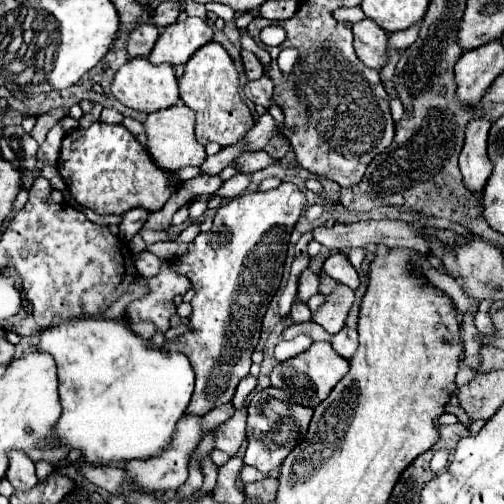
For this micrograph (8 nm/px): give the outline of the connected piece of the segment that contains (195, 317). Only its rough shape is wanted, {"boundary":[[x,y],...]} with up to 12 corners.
{"boundary":[[293,182],[217,210],[173,268],[195,286],[169,350],[195,370],[189,414],[249,374],[289,236]]}

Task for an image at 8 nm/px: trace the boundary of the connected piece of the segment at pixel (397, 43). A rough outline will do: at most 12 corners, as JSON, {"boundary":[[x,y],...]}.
{"boundary":[[419,24],[391,32],[387,46],[405,50],[417,40]]}

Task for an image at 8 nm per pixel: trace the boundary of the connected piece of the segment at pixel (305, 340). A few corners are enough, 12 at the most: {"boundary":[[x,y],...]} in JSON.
{"boundary":[[309,336],[275,346],[275,360],[285,362],[311,346]]}

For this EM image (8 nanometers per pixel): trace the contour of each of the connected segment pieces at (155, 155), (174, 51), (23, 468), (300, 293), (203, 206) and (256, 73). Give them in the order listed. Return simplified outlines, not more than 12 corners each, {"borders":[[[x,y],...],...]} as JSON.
{"borders":[[[175,104],[147,114],[147,150],[157,166],[201,166],[193,112]],[[201,18],[169,24],[149,60],[185,64],[213,40]],[[11,452],[5,478],[15,490],[37,484],[35,464],[23,452]],[[305,268],[299,276],[297,300],[307,304],[319,294],[319,278]],[[207,200],[187,202],[189,218],[201,220],[207,212]],[[243,50],[245,74],[249,80],[263,76],[263,64],[253,52]]]}

